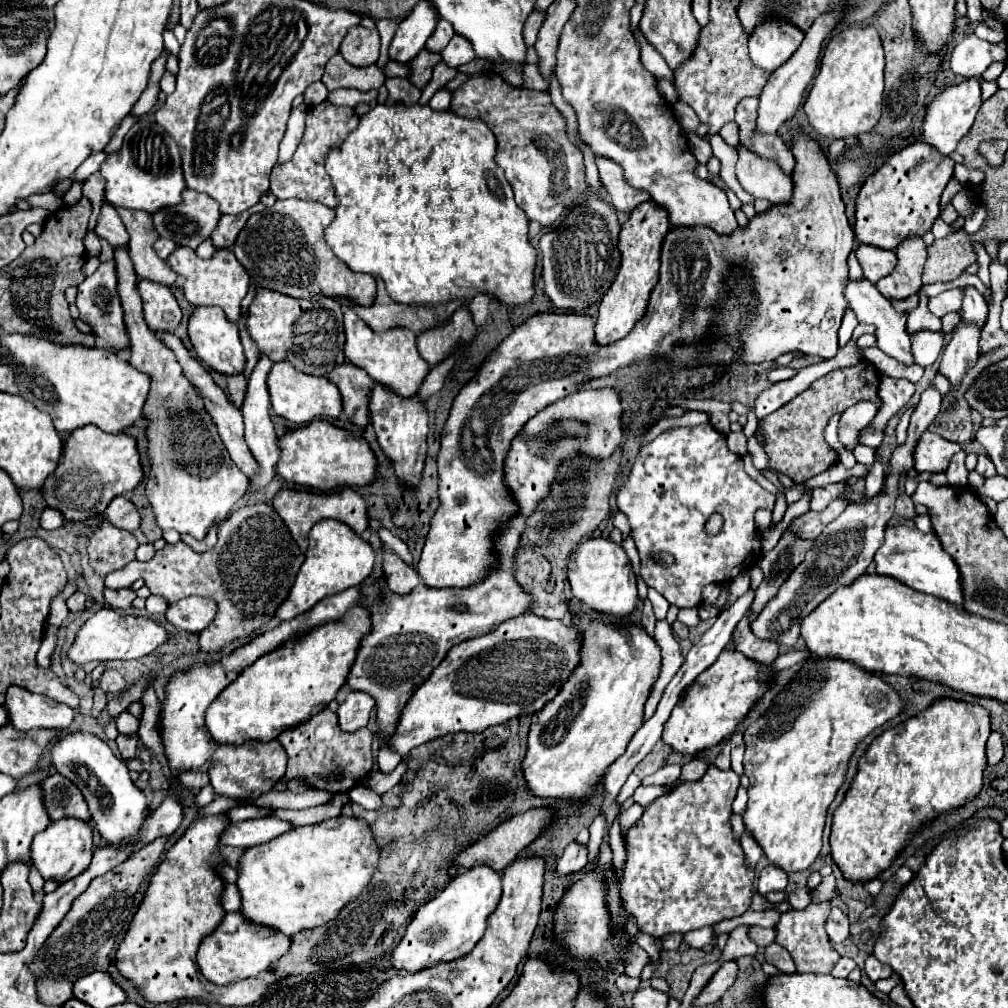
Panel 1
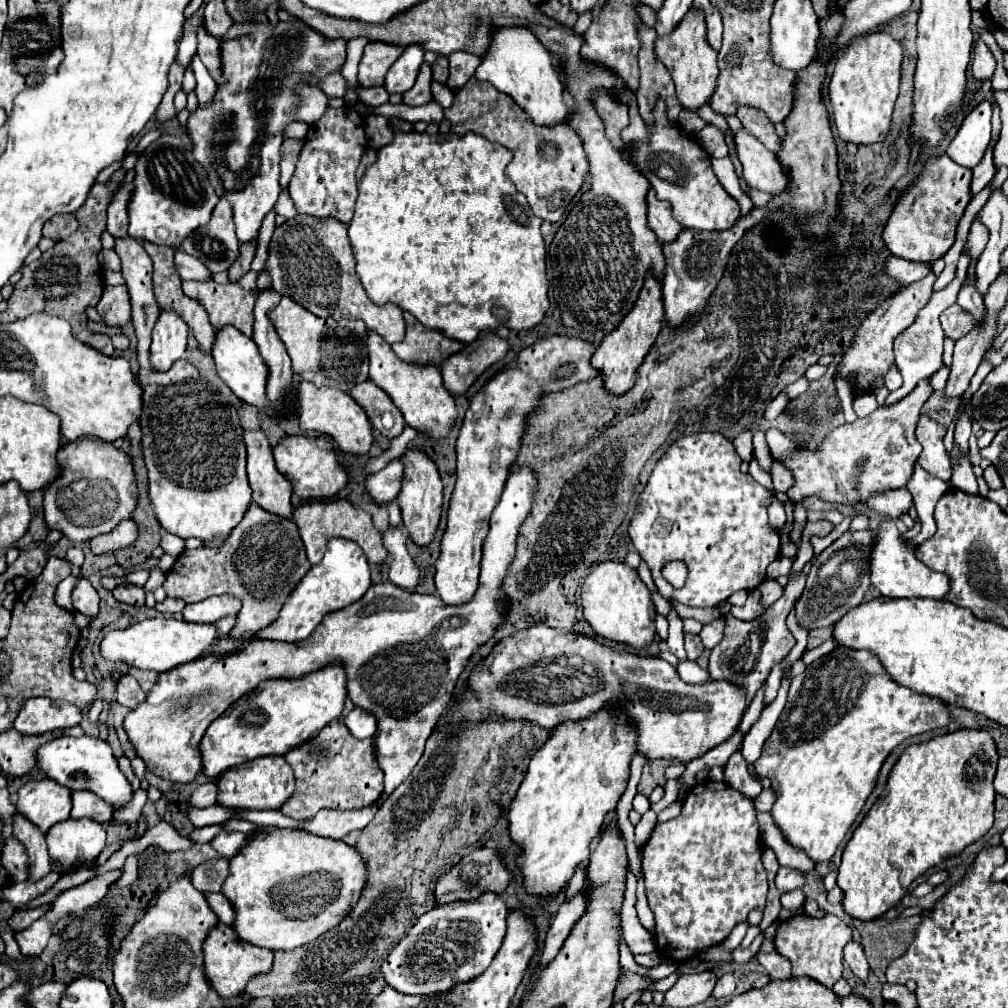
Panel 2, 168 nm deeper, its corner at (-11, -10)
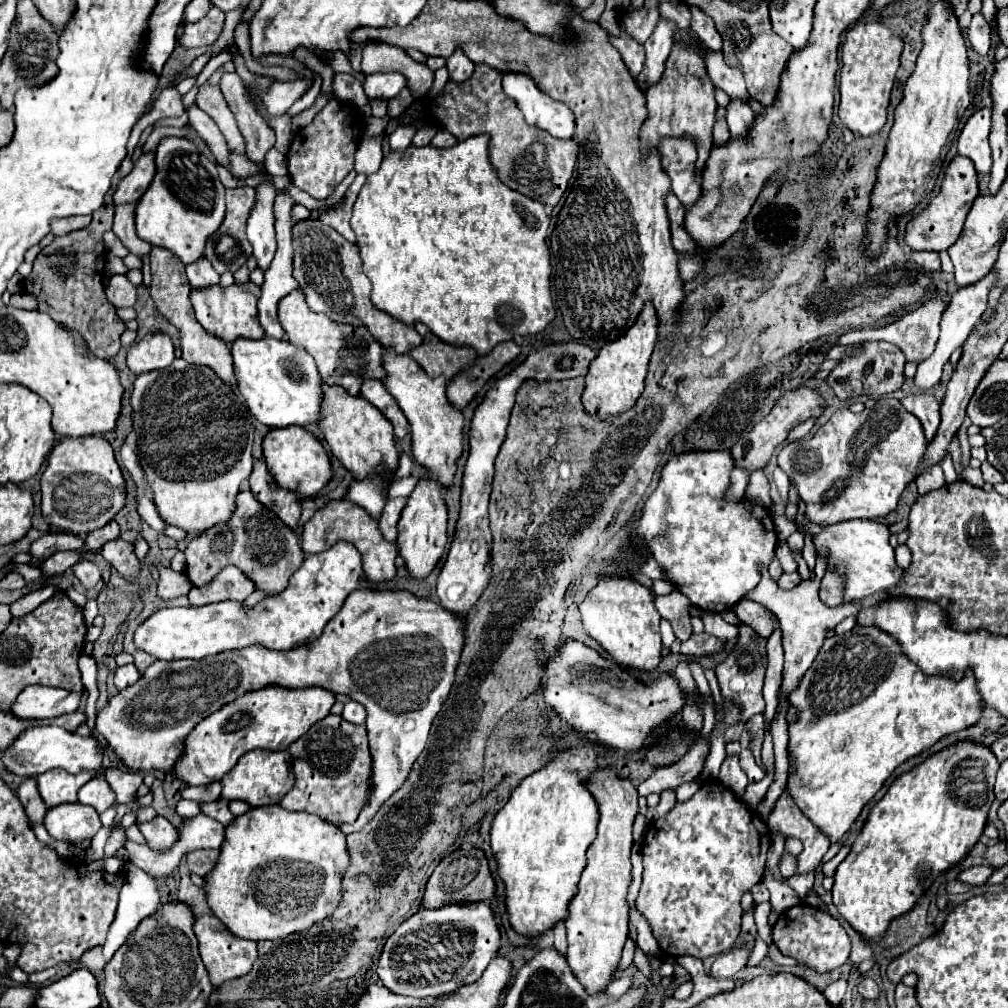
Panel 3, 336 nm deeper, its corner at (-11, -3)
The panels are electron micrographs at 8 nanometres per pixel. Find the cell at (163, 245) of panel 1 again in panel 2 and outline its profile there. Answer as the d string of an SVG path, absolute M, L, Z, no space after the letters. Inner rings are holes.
M175 252L175 268L181 276L181 280L207 280L211 278L211 272L203 262L199 262L195 256L187 256L183 252Z

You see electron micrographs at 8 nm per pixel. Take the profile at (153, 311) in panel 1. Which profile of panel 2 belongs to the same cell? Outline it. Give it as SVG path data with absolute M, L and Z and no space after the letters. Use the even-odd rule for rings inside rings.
M161 310L151 342L151 364L155 370L169 370L169 366L183 356L189 332L189 326L175 310Z

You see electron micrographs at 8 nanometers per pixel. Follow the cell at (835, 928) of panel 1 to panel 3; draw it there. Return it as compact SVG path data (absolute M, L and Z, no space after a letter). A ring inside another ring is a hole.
M863 979L859 985L857 985L857 991L863 999L873 999L877 1001L879 999L879 987L873 979Z

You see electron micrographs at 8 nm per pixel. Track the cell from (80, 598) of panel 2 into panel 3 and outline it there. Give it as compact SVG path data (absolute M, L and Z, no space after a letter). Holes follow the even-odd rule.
M79 561L79 563L73 567L73 573L75 573L75 577L81 581L81 585L83 585L85 589L95 587L95 583L101 579L99 567L97 567L95 563L91 563L91 561Z

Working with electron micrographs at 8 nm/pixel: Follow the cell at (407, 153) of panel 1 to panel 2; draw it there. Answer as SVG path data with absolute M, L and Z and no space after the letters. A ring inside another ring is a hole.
M393 128L393 142L381 146L377 150L377 160L367 166L361 182L359 182L359 196L355 204L355 216L349 224L349 242L355 256L355 270L359 274L359 280L371 300L375 304L393 302L399 308L411 312L423 326L437 328L447 332L449 338L461 340L465 344L473 342L481 330L495 330L497 326L513 328L513 330L529 330L535 324L539 324L549 308L547 300L547 276L545 276L545 242L541 238L539 226L541 220L533 214L523 194L519 194L513 186L513 182L505 176L505 166L511 162L513 152L501 144L489 142L485 136L467 132L463 136L457 136L455 132L449 134L427 134L427 132L403 132L399 128Z

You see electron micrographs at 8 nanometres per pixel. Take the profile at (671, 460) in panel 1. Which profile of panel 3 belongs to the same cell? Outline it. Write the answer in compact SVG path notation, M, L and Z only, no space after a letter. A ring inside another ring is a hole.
M691 451L671 457L671 461L663 467L657 489L645 501L637 527L637 531L643 535L643 543L671 575L673 585L687 595L693 605L707 613L723 613L745 599L747 593L753 591L761 581L759 563L771 563L777 547L775 525L767 509L757 507L747 499L741 499L739 503L727 503L723 499L731 469L733 459L729 451Z

